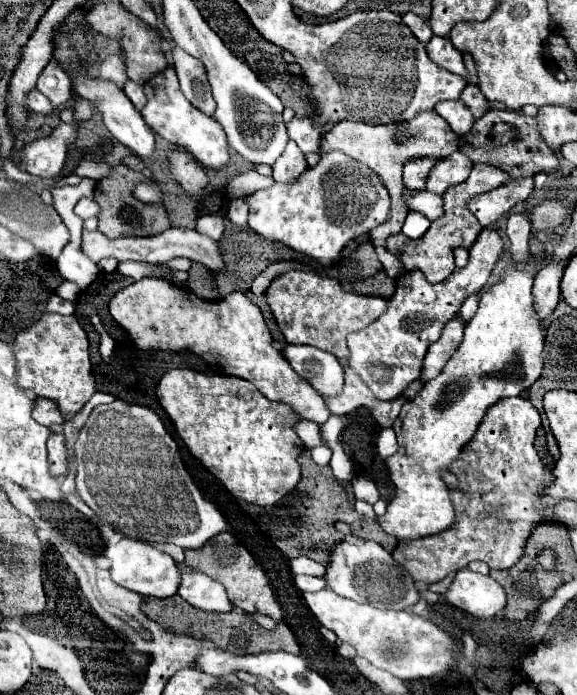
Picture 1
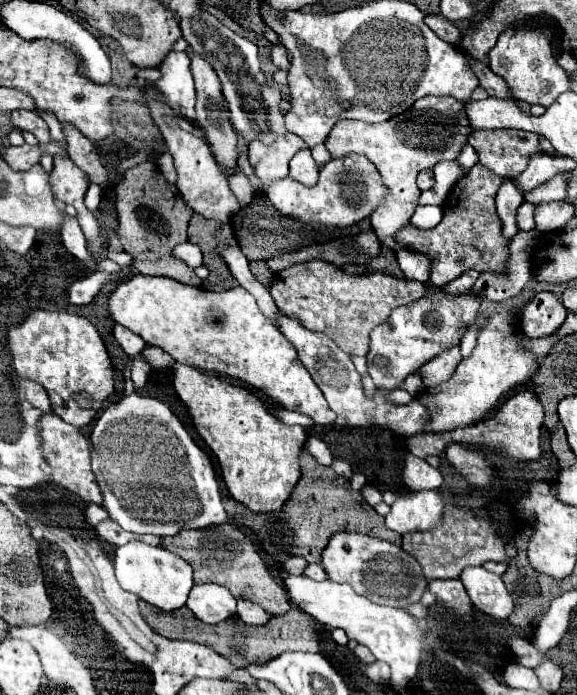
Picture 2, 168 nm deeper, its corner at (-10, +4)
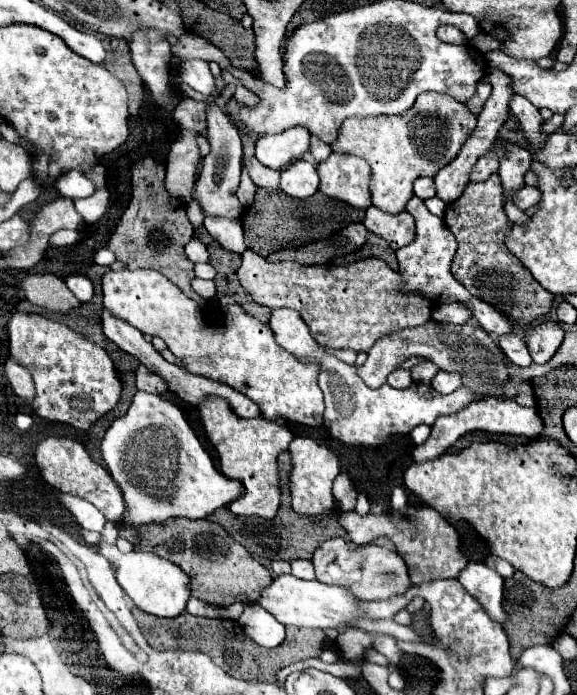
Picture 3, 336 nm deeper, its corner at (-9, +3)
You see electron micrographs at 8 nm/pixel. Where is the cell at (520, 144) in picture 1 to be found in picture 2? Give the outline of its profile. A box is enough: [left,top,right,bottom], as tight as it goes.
[468,130,542,178]

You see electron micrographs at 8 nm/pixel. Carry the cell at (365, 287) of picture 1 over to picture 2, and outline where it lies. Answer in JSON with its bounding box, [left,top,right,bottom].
[368,248,404,278]

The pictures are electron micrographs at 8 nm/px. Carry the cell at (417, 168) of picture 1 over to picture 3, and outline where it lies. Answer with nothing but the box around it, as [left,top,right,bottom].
[413,177,435,199]

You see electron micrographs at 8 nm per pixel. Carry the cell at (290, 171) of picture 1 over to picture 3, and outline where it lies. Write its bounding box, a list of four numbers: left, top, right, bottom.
[279,159,319,199]

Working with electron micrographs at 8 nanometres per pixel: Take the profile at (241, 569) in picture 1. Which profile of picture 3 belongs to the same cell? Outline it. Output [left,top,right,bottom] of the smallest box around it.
[119,517,273,605]

